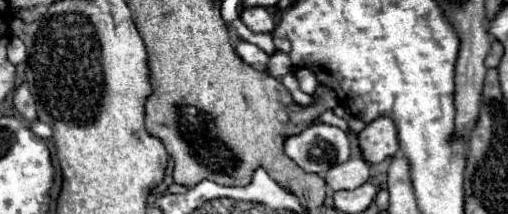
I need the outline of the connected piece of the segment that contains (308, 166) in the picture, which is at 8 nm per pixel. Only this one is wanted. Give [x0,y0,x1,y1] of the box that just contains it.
[285,123,351,175]

